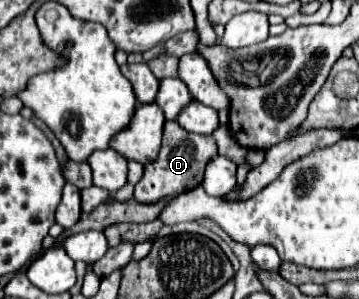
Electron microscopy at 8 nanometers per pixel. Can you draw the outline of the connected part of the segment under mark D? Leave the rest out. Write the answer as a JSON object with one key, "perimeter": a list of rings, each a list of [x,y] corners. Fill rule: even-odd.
{"perimeter":[[[166,122],[164,124],[164,140],[162,150],[158,154],[158,160],[144,166],[144,176],[136,184],[134,198],[142,204],[158,204],[170,196],[178,196],[182,192],[188,192],[190,188],[196,188],[204,178],[204,168],[216,156],[216,142],[212,136],[200,136],[186,132],[178,122]]]}

